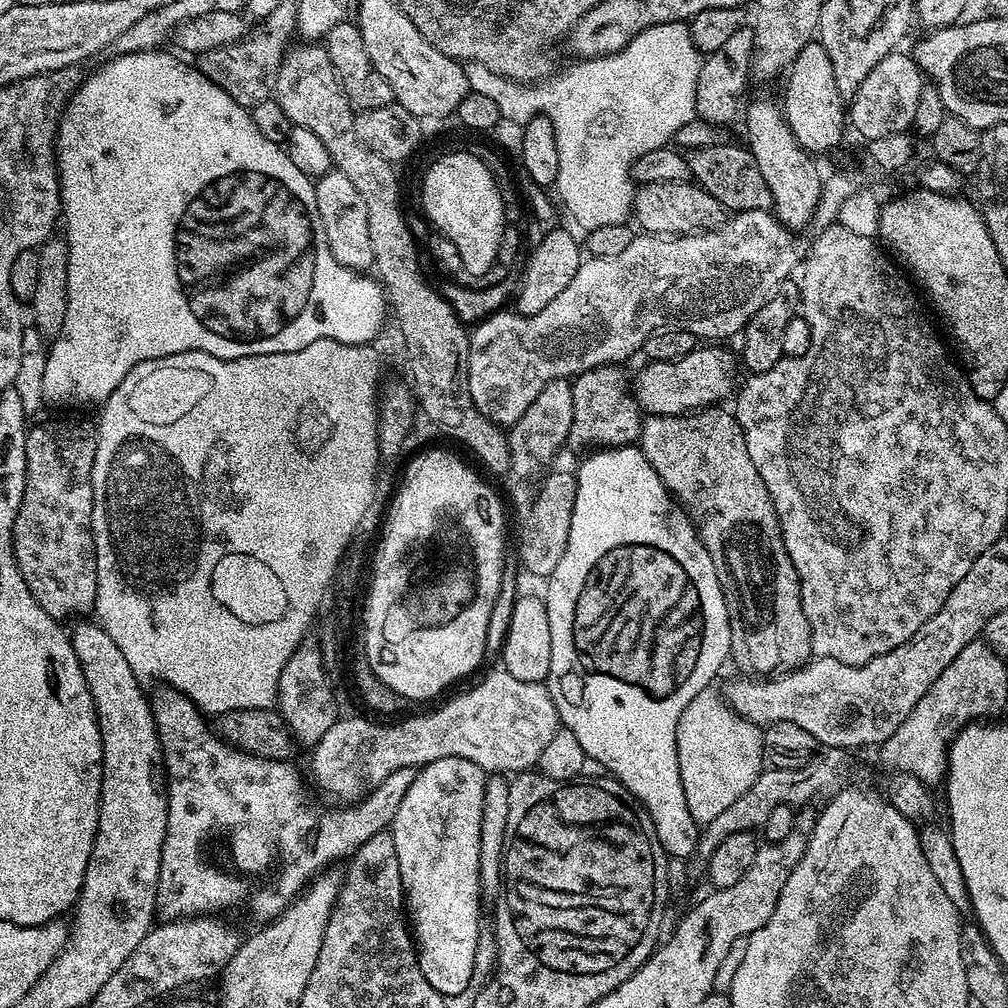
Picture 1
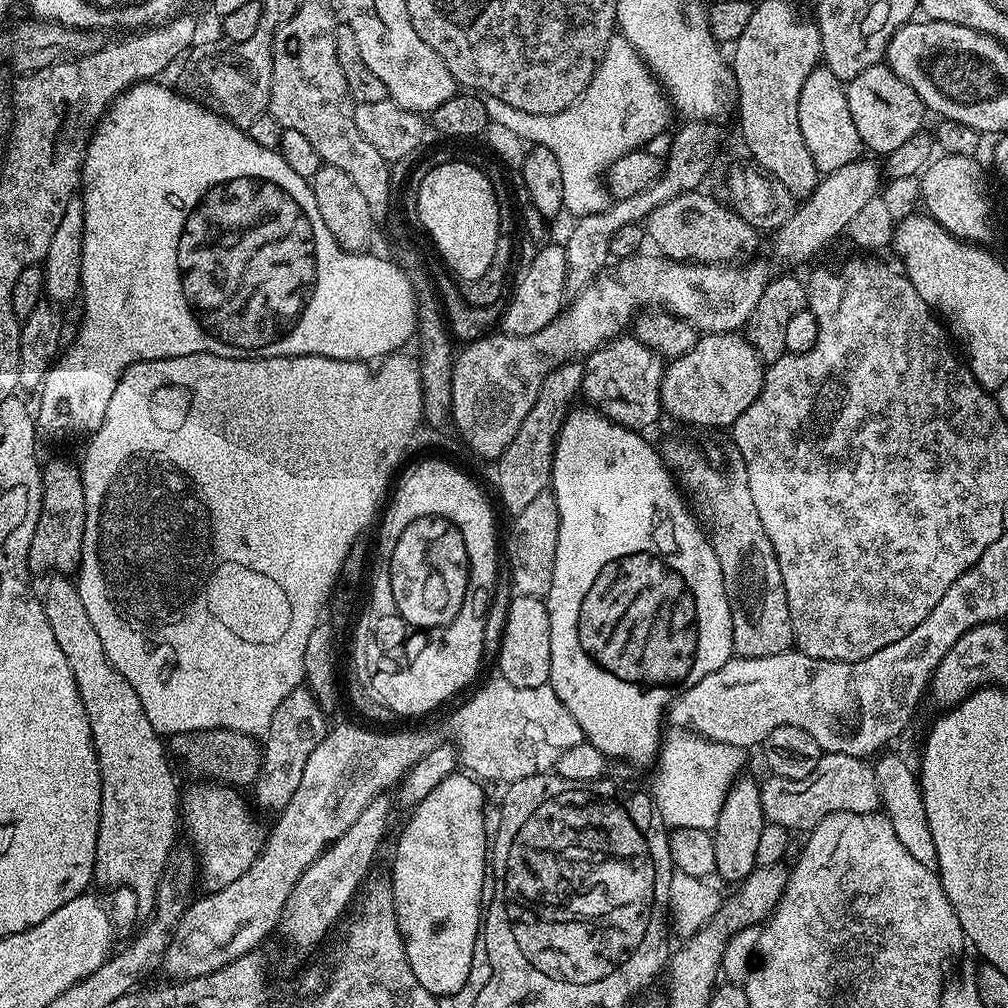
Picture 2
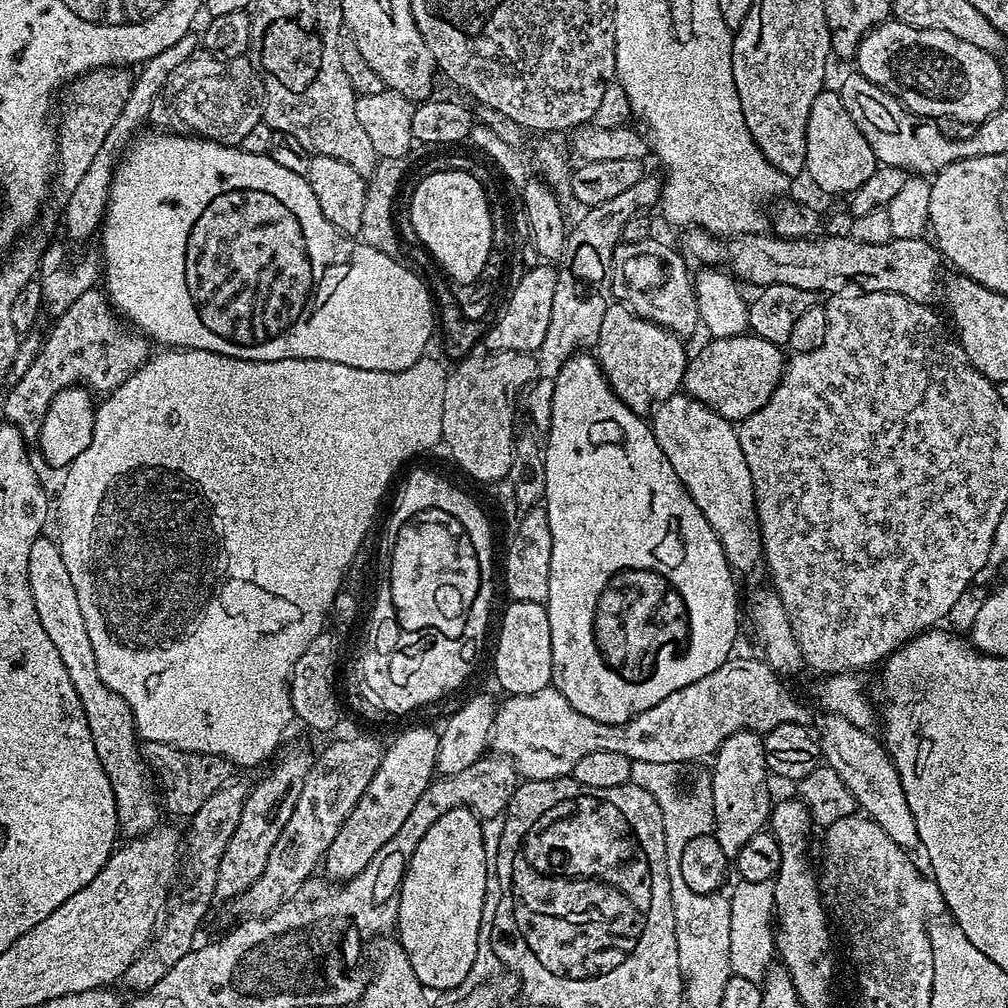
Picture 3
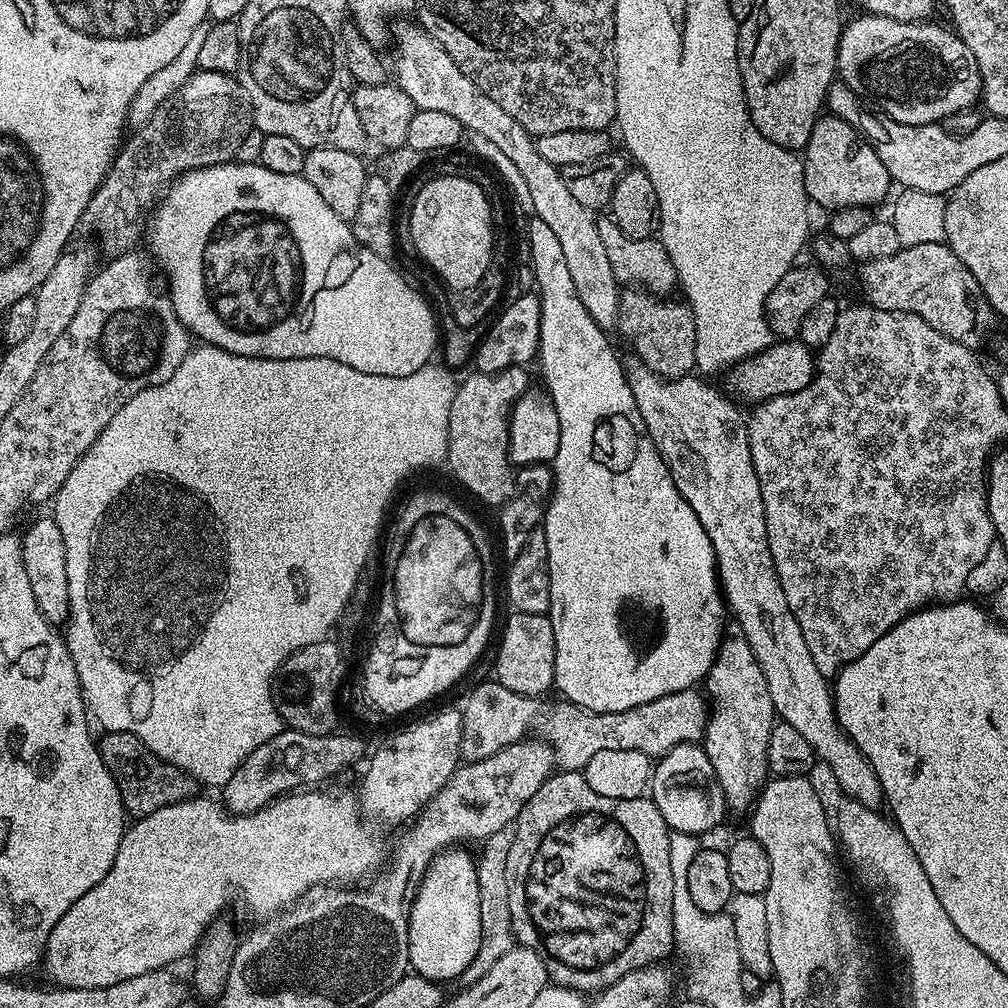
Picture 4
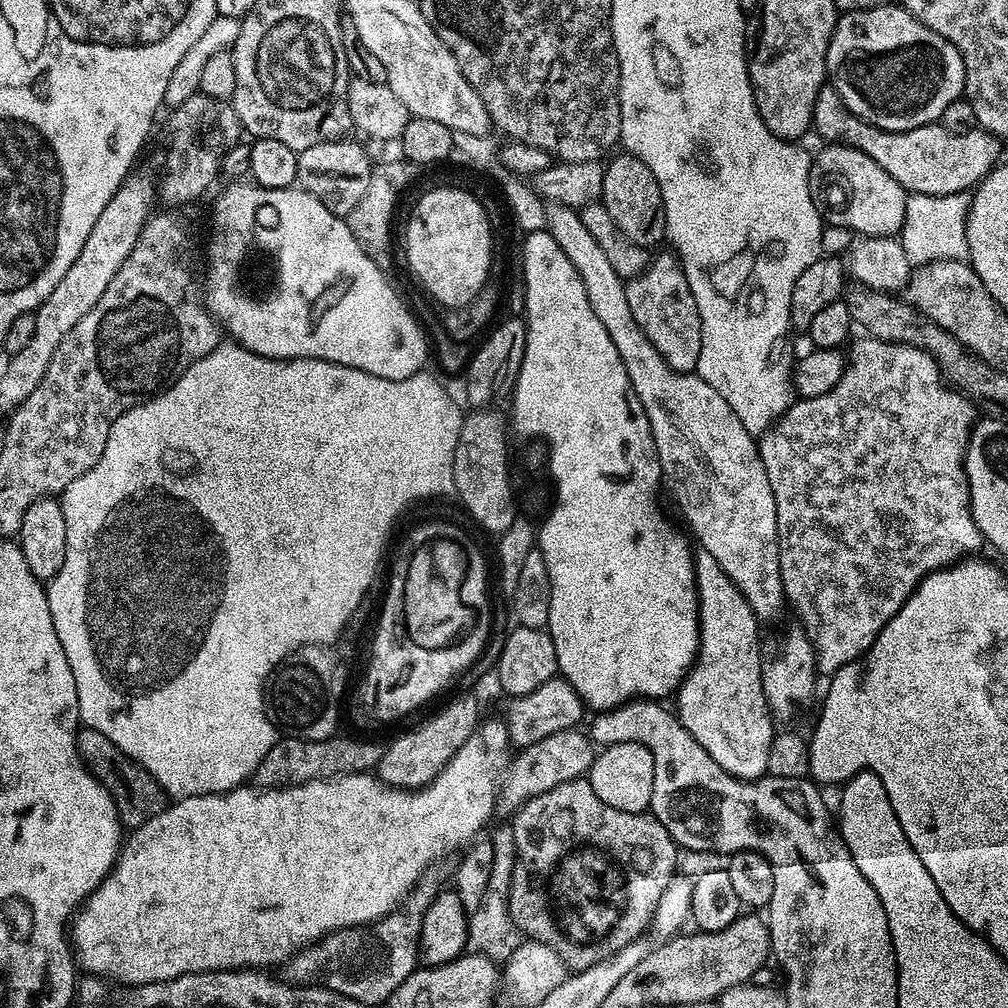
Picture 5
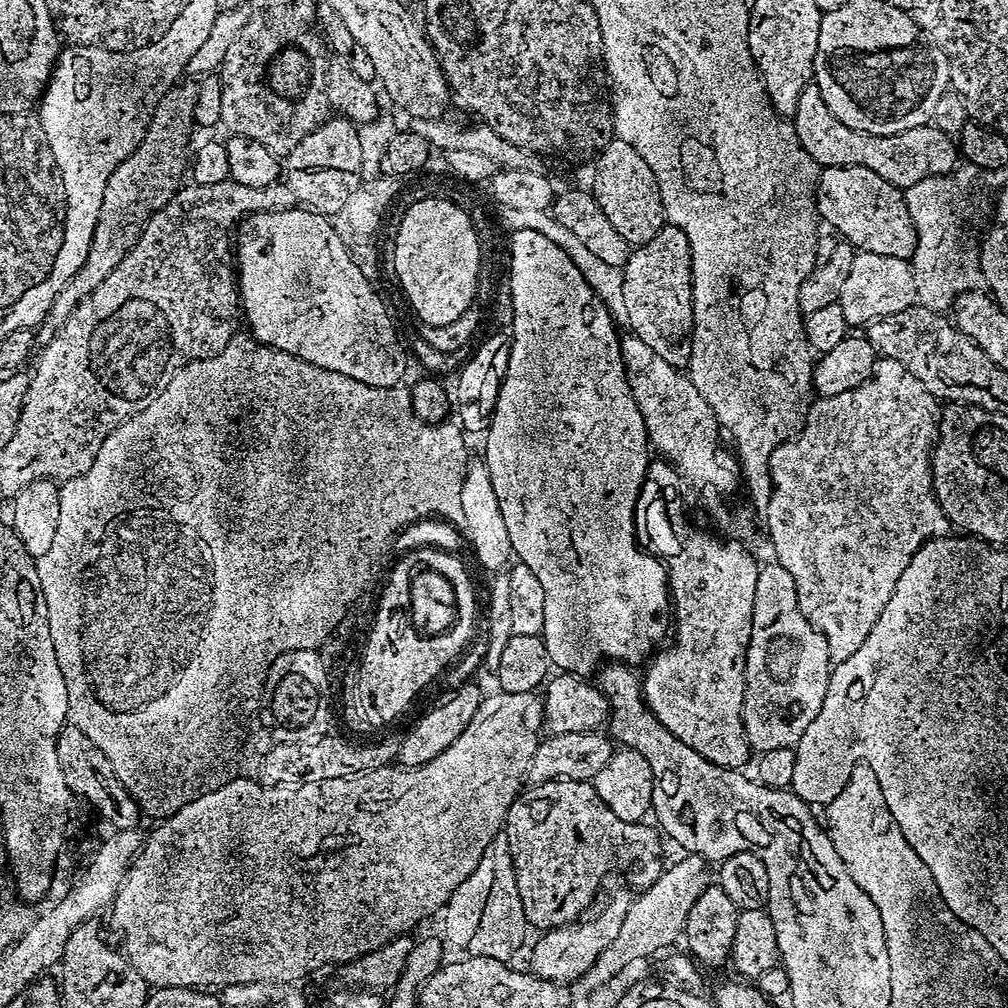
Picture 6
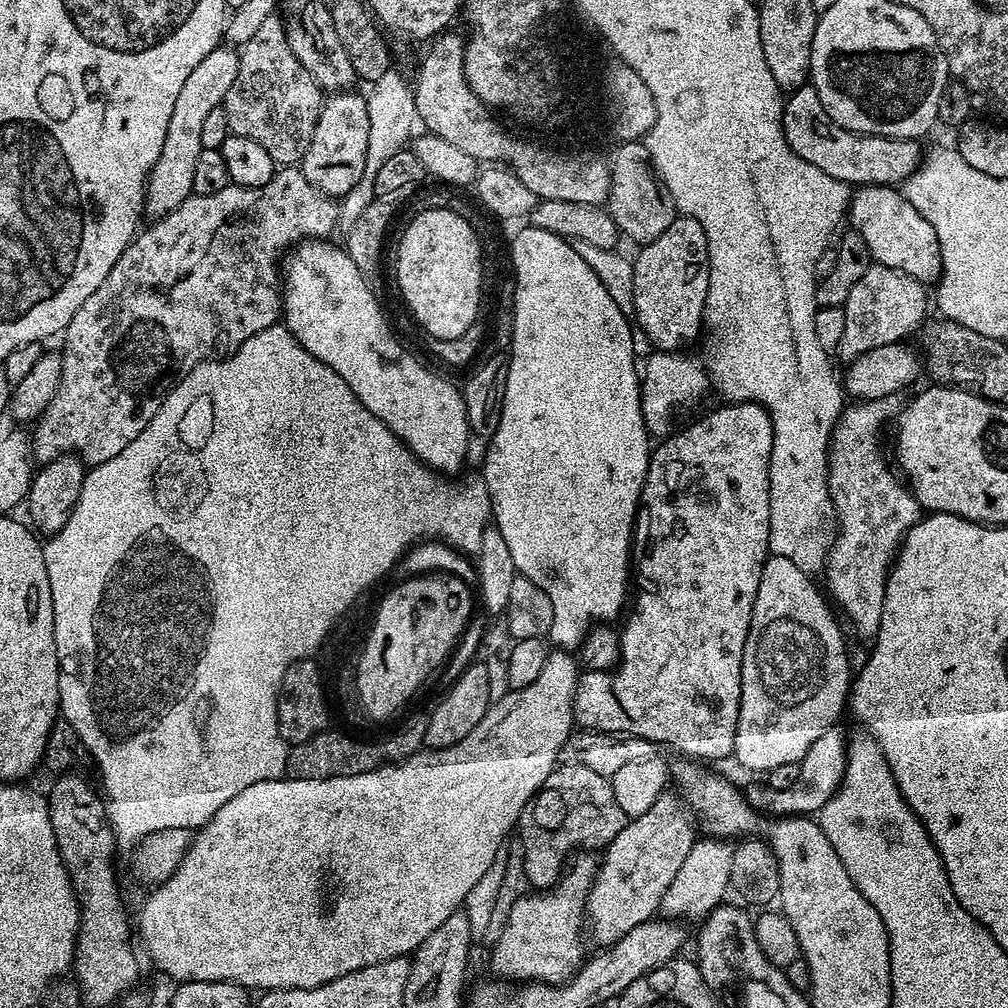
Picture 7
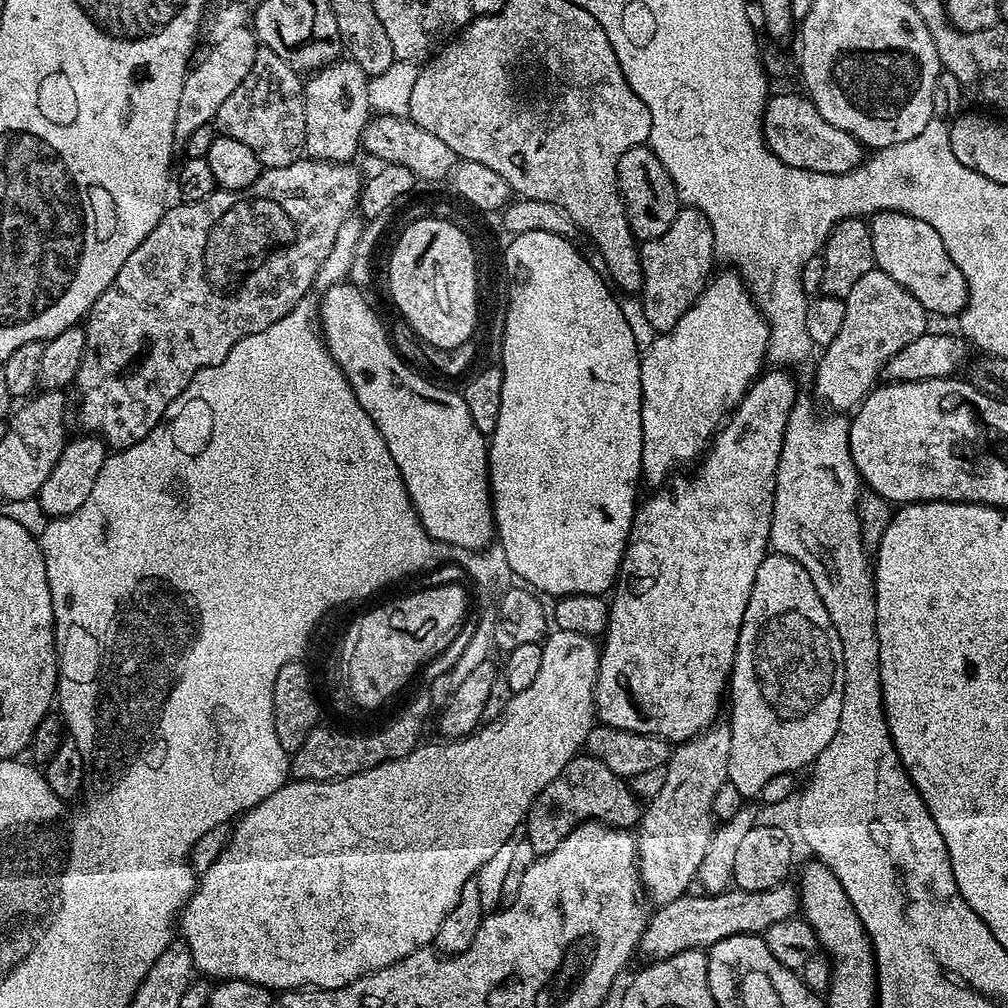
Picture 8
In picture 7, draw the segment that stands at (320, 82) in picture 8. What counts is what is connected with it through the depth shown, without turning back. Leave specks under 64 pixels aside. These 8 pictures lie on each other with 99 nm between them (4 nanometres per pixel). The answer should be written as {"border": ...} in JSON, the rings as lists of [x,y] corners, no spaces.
{"border":[[[356,90],[331,93],[320,107],[310,146],[302,161],[305,178],[327,196],[344,196],[357,185],[358,178],[362,178],[366,170],[366,146],[369,142],[370,114],[367,99],[363,95],[359,96]]]}

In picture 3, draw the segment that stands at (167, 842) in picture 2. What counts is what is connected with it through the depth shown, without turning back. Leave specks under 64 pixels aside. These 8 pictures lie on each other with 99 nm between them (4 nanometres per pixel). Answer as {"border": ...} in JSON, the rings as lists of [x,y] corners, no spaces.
{"border":[[[42,534],[34,546],[30,546],[28,577],[30,594],[34,597],[34,610],[38,610],[38,622],[42,622],[42,630],[46,630],[50,642],[54,642],[62,657],[62,666],[66,666],[66,674],[70,674],[74,690],[78,690],[86,722],[94,738],[94,750],[98,750],[98,762],[102,762],[102,770],[106,770],[106,778],[110,778],[110,786],[116,795],[120,832],[128,838],[143,836],[157,827],[159,820],[156,819],[162,813],[158,803],[158,789],[152,771],[140,752],[141,741],[136,734],[136,723],[130,706],[121,696],[114,694],[114,690],[107,688],[102,678],[98,678],[94,646],[90,646],[86,618],[82,618],[82,610],[78,607],[78,590],[74,590],[66,562],[62,562],[59,543],[53,537],[51,540],[48,534]]]}

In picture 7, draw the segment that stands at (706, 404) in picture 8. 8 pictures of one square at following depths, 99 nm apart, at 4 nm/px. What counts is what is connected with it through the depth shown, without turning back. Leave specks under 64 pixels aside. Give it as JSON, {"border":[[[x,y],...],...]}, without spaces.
{"border":[[[653,351],[642,364],[640,381],[640,405],[644,415],[644,424],[653,437],[663,438],[673,431],[672,419],[679,408],[688,408],[696,404],[707,392],[710,392],[708,369],[692,356],[684,356],[683,351]]]}

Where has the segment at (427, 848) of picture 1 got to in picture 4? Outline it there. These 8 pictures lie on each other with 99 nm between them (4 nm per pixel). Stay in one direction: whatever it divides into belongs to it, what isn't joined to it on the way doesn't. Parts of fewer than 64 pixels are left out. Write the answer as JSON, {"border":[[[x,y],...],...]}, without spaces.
{"border":[[[453,846],[432,859],[432,865],[420,879],[410,910],[408,962],[415,975],[427,980],[459,981],[470,962],[474,962],[474,954],[478,954],[482,942],[476,860],[464,848],[467,847]]]}

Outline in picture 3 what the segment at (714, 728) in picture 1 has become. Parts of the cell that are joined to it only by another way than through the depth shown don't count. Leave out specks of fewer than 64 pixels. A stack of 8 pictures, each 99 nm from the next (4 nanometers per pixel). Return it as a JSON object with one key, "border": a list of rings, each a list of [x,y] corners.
{"border":[[[632,762],[631,783],[646,790],[658,802],[662,810],[662,826],[664,827],[664,841],[666,842],[666,858],[668,859],[668,875],[676,878],[680,874],[680,859],[686,844],[698,838],[707,836],[715,829],[714,814],[712,813],[712,785],[704,782],[692,793],[680,789],[680,776],[677,765],[659,764],[658,762]]]}

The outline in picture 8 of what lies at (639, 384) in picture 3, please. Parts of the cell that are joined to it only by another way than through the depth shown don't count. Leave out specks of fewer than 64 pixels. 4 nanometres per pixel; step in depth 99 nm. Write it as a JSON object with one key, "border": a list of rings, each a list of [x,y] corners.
{"border":[[[681,207],[674,222],[670,222],[670,230],[666,230],[666,234],[658,234],[658,238],[643,241],[639,249],[642,262],[642,286],[639,295],[643,299],[650,326],[654,326],[656,333],[663,334],[676,325],[678,318],[682,318],[686,310],[690,310],[690,306],[704,293],[704,289],[710,283],[710,277],[713,275],[712,260],[714,261],[716,251],[714,230],[710,230],[710,218],[706,218],[706,214],[697,208]]]}

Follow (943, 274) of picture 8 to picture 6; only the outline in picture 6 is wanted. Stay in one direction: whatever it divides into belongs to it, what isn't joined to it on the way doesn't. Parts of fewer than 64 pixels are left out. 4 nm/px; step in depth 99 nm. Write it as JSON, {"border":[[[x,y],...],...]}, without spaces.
{"border":[[[834,166],[821,171],[820,181],[816,184],[816,210],[819,219],[828,224],[833,233],[839,234],[853,248],[870,254],[887,254],[890,258],[911,261],[918,252],[918,225],[910,214],[904,201],[904,192],[886,182],[886,178],[866,170],[866,166]]]}

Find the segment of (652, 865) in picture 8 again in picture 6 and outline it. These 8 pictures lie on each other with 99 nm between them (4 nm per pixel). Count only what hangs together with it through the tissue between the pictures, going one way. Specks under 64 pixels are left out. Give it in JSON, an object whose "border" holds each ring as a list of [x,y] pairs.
{"border":[[[612,888],[605,900],[603,898],[597,899],[579,920],[537,935],[536,944],[530,953],[532,975],[565,986],[570,984],[570,980],[583,981],[594,966],[594,962],[598,962],[602,952],[618,938],[618,934],[622,931],[622,924],[626,922],[626,914],[630,910],[633,899],[633,893],[628,893],[626,889]]]}

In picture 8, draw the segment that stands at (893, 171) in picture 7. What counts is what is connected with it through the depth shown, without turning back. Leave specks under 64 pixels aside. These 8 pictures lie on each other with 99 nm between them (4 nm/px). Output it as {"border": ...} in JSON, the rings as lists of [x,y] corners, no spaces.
{"border":[[[780,92],[769,95],[768,105],[764,107],[764,140],[768,143],[768,148],[786,166],[794,166],[802,170],[814,170],[818,174],[846,174],[854,170],[859,164],[865,163],[866,149],[859,144],[846,130],[838,130],[838,126],[830,126],[822,114],[814,106],[814,102],[809,100],[807,95],[796,92]]]}

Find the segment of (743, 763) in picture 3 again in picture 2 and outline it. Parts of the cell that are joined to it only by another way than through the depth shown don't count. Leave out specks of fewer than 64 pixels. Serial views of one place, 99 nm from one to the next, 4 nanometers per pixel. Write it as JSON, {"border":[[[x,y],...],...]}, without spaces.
{"border":[[[748,774],[741,775],[726,794],[722,814],[718,814],[718,822],[712,832],[717,877],[721,876],[722,879],[729,880],[732,886],[736,886],[754,871],[758,866],[758,838],[762,835],[765,823],[760,784],[752,781]]]}

